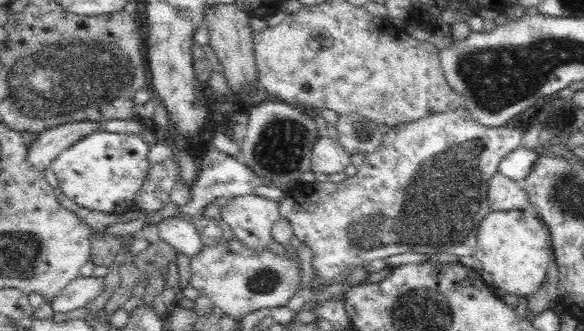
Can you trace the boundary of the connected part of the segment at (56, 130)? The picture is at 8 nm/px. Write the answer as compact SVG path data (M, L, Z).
M91 121L70 122L47 128L37 133L35 141L27 147L27 161L36 171L44 171L51 162L73 142L97 131L97 123Z

